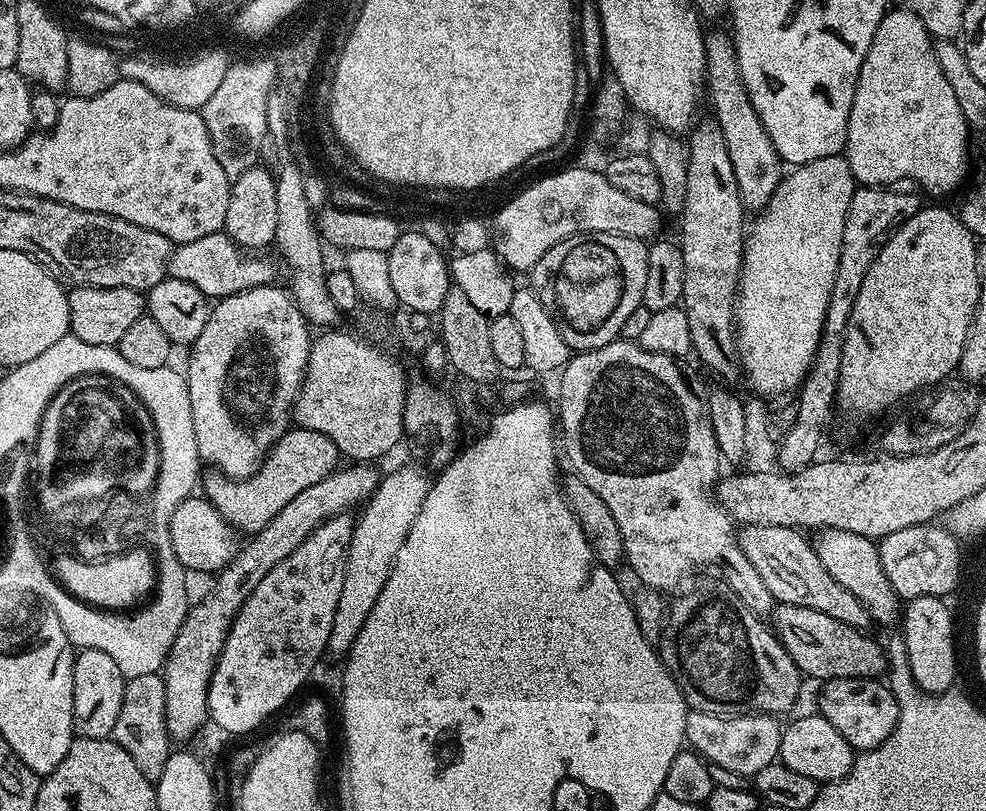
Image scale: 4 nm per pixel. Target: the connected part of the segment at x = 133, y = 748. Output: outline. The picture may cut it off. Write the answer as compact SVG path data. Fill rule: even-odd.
M160 672L125 679L122 710L118 710L118 722L114 722L111 739L134 758L134 766L142 770L147 780L155 782L162 778L162 770L174 751L174 741L166 730L166 688Z

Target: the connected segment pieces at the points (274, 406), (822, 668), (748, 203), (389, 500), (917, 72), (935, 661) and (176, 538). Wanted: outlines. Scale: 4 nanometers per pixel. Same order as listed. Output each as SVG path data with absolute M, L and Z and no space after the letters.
M272 284L259 285L256 288L246 289L244 292L235 293L224 299L217 299L214 307L208 313L208 321L206 322L206 327L202 329L202 334L198 334L198 338L190 345L192 357L188 360L186 379L190 394L190 410L193 411L194 433L197 438L198 454L205 465L213 464L212 468L217 473L231 480L246 480L255 474L268 452L282 438L282 434L288 431L296 397L300 395L300 385L304 383L304 377L308 371L308 356L312 352L312 341L314 339L313 333L308 333L310 325L304 319L304 314L296 304L296 301L293 300L291 291L287 287L276 287Z
M780 604L774 612L774 631L790 658L800 667L805 677L813 676L819 682L838 678L870 680L885 675L888 658L885 649L867 631L847 625L837 618L819 613L806 606Z
M709 31L704 38L704 49L706 100L712 103L711 115L722 130L722 138L726 138L726 150L734 165L734 178L738 178L738 194L745 209L756 214L766 207L780 184L782 161L778 150L774 150L774 142L770 142L770 134L766 134L766 126L762 126L762 118L758 118L754 110L754 102L750 102L750 94L746 90L746 82L742 82L742 70L738 66L736 43L731 35L727 31Z
M396 468L381 479L376 491L363 505L364 513L355 517L348 561L344 567L342 598L338 598L338 610L334 610L334 626L328 639L331 651L347 653L354 638L358 638L358 630L366 626L366 618L370 618L370 610L374 610L374 602L378 602L378 594L382 594L382 586L386 586L386 578L392 572L394 558L398 550L402 550L410 526L414 526L422 502L426 502L429 487L430 476L422 469Z
M899 6L889 7L884 13L882 22L878 22L878 30L874 30L874 42L870 42L870 50L866 50L866 58L862 62L862 70L858 74L858 82L854 90L854 102L850 106L848 133L844 143L843 155L848 158L848 165L860 186L896 186L899 180L913 180L917 189L925 188L932 196L948 196L964 179L969 179L968 172L968 132L970 125L962 114L962 106L958 106L958 98L954 98L954 90L950 90L950 82L946 82L946 74L942 74L942 66L938 66L933 37L928 35L926 26L918 14Z
M939 596L914 597L902 612L902 635L914 682L923 692L947 692L956 680L956 644L952 641L952 616Z
M193 494L186 497L172 516L167 517L167 521L174 554L178 554L178 562L182 562L182 566L189 573L219 574L226 565L232 563L242 547L241 541L236 541L238 539L236 529L224 521L220 511L203 495Z

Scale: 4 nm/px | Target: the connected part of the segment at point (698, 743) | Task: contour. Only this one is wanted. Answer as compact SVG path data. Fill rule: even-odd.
M695 710L686 718L684 739L687 747L704 757L709 764L717 764L725 770L734 770L741 778L752 778L762 766L777 763L780 755L782 724L772 714L746 716L715 716Z

